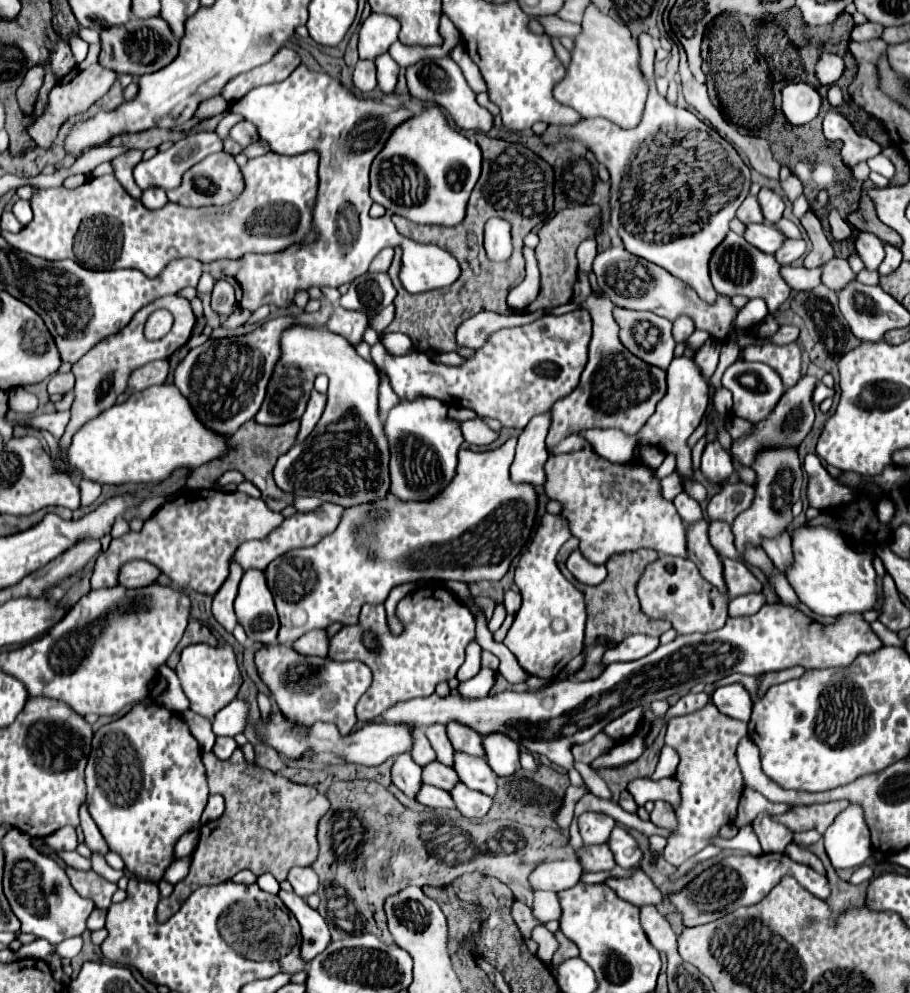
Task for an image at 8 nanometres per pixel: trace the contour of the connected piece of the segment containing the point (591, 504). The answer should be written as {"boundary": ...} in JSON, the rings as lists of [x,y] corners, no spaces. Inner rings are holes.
{"boundary":[[[585,448],[573,454],[551,456],[545,464],[547,470],[547,496],[551,500],[563,502],[563,516],[571,524],[571,532],[581,540],[579,550],[585,558],[595,564],[605,564],[611,554],[621,554],[637,548],[653,548],[659,554],[671,554],[689,558],[687,552],[687,524],[675,512],[673,502],[667,502],[659,494],[659,480],[653,478],[653,470],[645,464],[611,464],[605,458],[597,456],[593,448]]]}

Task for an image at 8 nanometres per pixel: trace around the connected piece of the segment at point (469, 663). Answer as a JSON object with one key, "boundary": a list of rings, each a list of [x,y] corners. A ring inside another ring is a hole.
{"boundary":[[[471,642],[471,644],[467,646],[467,658],[465,658],[463,666],[461,666],[459,672],[457,672],[457,678],[459,678],[459,682],[469,680],[469,678],[473,678],[479,670],[481,670],[481,646],[475,644],[475,642]]]}

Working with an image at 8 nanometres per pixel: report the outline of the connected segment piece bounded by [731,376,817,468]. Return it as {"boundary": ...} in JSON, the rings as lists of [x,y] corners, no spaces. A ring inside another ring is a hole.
{"boundary":[[[803,376],[793,388],[787,388],[785,390],[785,394],[781,396],[781,400],[773,408],[773,412],[761,424],[755,424],[753,430],[749,434],[745,434],[743,438],[733,440],[731,454],[733,454],[733,458],[741,466],[751,468],[751,464],[755,464],[757,456],[763,450],[773,450],[773,448],[799,448],[801,446],[801,442],[811,432],[811,426],[813,426],[813,420],[815,420],[815,410],[813,410],[813,404],[811,404],[815,382],[817,380],[813,376]]]}

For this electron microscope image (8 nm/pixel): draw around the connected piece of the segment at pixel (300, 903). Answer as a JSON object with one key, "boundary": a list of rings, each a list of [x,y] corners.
{"boundary":[[[279,892],[279,898],[283,900],[283,904],[293,912],[293,916],[297,918],[299,926],[301,926],[301,960],[305,964],[309,964],[309,960],[313,960],[313,956],[321,954],[329,944],[331,944],[331,932],[327,922],[321,918],[321,914],[317,910],[313,910],[303,898],[299,898],[293,892]]]}

